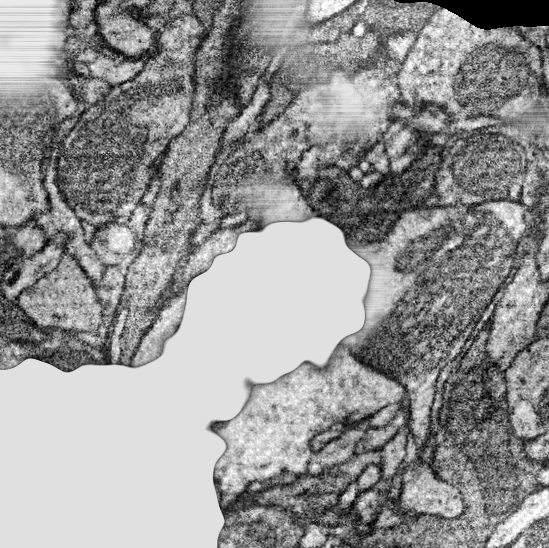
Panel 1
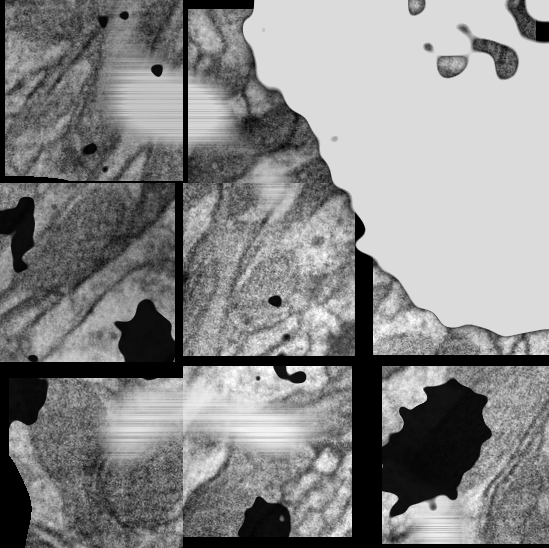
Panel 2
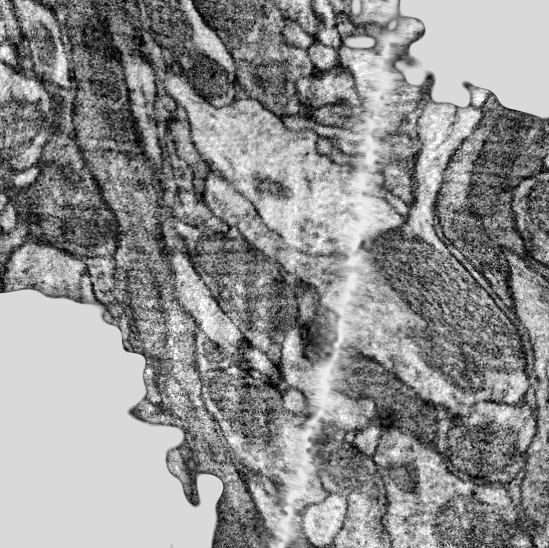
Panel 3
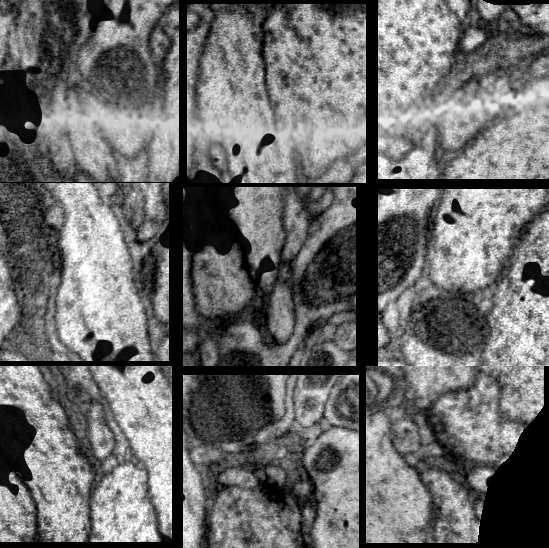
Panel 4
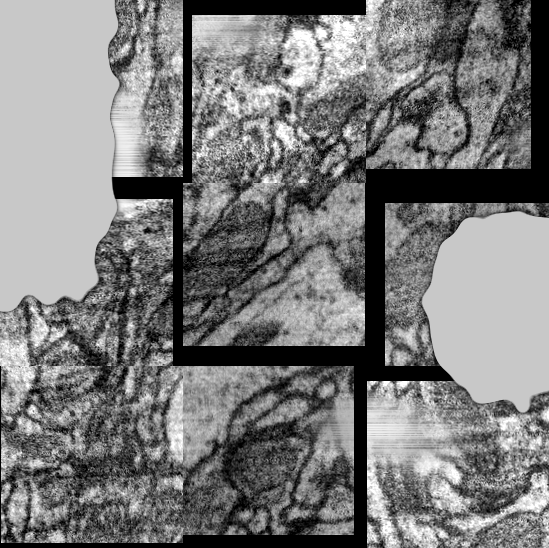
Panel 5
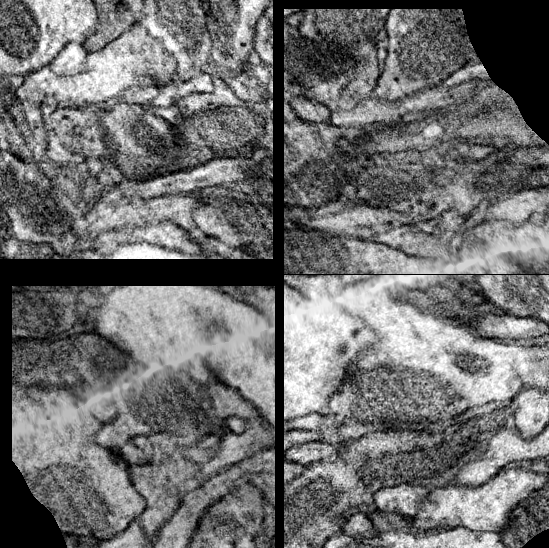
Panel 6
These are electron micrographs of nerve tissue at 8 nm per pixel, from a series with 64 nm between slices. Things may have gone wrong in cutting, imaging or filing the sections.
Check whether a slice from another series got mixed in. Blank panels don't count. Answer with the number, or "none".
4

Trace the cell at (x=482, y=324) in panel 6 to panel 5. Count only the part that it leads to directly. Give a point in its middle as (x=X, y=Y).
(x=379, y=124)

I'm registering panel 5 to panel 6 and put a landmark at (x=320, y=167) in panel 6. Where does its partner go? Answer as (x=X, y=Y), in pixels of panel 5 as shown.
(x=143, y=224)

